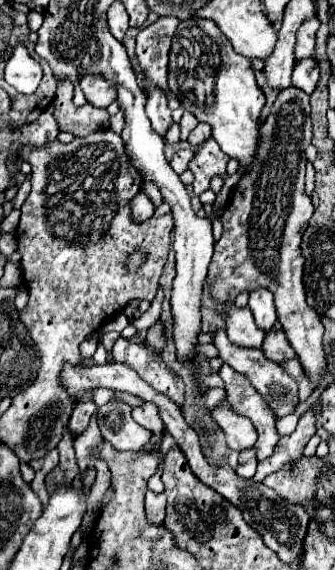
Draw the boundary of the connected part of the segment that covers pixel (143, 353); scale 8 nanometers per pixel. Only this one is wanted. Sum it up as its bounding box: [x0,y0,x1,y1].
[114,331,184,405]

